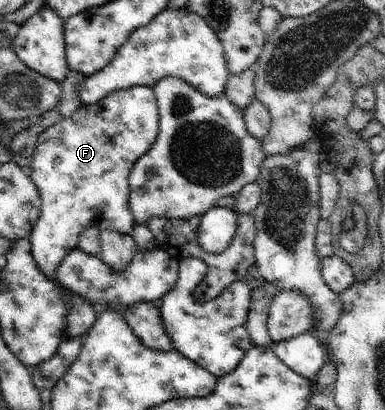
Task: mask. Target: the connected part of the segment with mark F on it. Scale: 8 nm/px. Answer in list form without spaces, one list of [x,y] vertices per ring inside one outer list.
[[[132,86],[128,89],[123,89],[120,91],[113,91],[108,95],[105,95],[98,103],[92,105],[81,105],[69,118],[55,123],[52,127],[43,131],[37,139],[37,146],[35,151],[35,156],[31,163],[32,174],[31,178],[34,180],[36,187],[38,188],[40,199],[41,199],[41,212],[40,217],[34,224],[32,233],[30,234],[29,240],[31,243],[31,254],[36,262],[36,265],[41,269],[41,272],[53,282],[56,282],[59,287],[63,290],[64,294],[69,294],[72,296],[69,299],[69,306],[67,307],[68,313],[66,314],[65,327],[62,341],[68,341],[74,338],[82,338],[87,331],[93,326],[93,323],[97,320],[99,307],[93,305],[88,299],[83,298],[80,294],[73,292],[71,289],[64,287],[64,284],[57,278],[57,267],[62,263],[62,260],[68,253],[70,253],[74,248],[77,247],[81,231],[86,229],[89,225],[97,225],[99,230],[114,230],[122,232],[123,234],[130,234],[135,225],[135,217],[133,216],[130,204],[129,204],[129,175],[134,167],[134,164],[142,157],[148,150],[154,145],[157,140],[157,135],[159,132],[159,111],[158,111],[158,100],[156,94],[154,93],[152,86]]]

